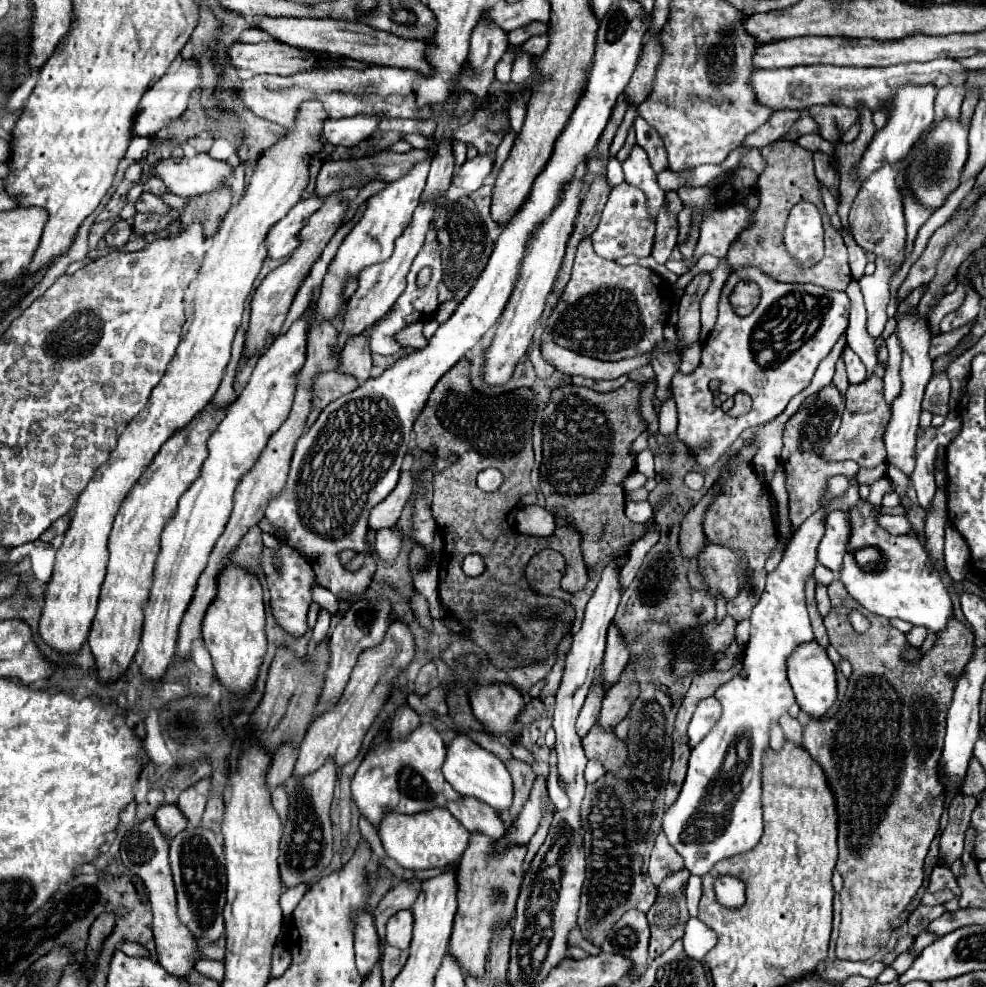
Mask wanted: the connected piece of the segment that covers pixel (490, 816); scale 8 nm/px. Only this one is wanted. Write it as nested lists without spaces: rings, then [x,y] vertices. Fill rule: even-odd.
[[[461,796],[459,800],[451,800],[445,804],[445,808],[465,826],[469,832],[483,832],[489,838],[501,838],[505,834],[505,826],[501,816],[487,806],[485,802],[471,798],[471,796]]]

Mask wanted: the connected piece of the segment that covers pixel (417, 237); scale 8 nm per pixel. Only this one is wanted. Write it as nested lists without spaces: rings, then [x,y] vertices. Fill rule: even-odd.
[[[433,200],[431,202],[421,202],[417,206],[411,222],[405,226],[403,234],[397,238],[395,250],[391,254],[391,258],[385,260],[383,264],[373,264],[373,266],[367,266],[365,270],[361,270],[361,274],[359,274],[359,288],[357,288],[357,292],[351,296],[351,300],[345,306],[343,330],[339,332],[337,350],[333,350],[333,352],[341,352],[349,338],[359,336],[363,330],[373,326],[373,322],[377,322],[377,318],[383,318],[383,314],[389,312],[393,302],[401,296],[401,292],[405,290],[405,276],[407,276],[407,272],[411,268],[411,262],[417,256],[417,252],[421,250],[421,246],[425,244],[427,234],[431,230],[431,220],[433,220],[433,214],[435,214],[433,208],[435,208]]]

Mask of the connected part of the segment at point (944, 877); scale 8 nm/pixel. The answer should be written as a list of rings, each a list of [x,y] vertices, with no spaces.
[[[935,866],[931,880],[929,880],[929,892],[939,892],[939,890],[951,890],[955,894],[955,908],[957,908],[957,900],[961,896],[961,890],[957,886],[957,878],[953,876],[953,872],[949,868]]]

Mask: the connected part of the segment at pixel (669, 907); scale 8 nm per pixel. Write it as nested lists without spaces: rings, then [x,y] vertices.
[[[683,868],[681,872],[677,870],[669,874],[657,886],[657,900],[647,912],[649,926],[651,926],[651,942],[649,942],[651,960],[663,954],[675,940],[683,938],[683,930],[689,920],[683,890],[689,876],[691,874]]]

